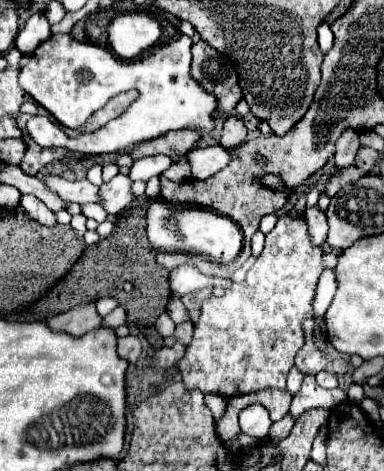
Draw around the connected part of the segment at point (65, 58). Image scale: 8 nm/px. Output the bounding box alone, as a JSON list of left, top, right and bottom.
[19,34,217,154]

